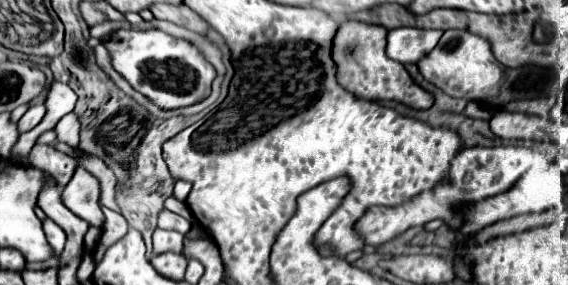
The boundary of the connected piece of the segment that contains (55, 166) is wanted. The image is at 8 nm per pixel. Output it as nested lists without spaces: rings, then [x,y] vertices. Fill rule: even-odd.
[[[36,144],[28,154],[28,158],[36,168],[48,172],[58,182],[60,188],[64,188],[70,182],[78,166],[74,158],[58,152],[54,146],[42,146],[42,144]]]

